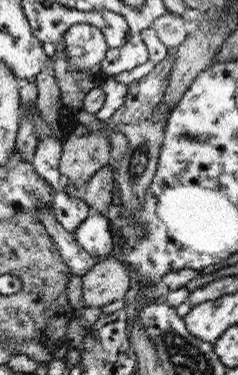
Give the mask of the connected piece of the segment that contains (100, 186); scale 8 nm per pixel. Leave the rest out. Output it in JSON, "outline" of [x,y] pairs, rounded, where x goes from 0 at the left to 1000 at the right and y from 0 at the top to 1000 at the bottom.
{"outline":[[[450,437],[353,493],[349,536],[387,565],[445,573],[471,544],[479,456]]]}

